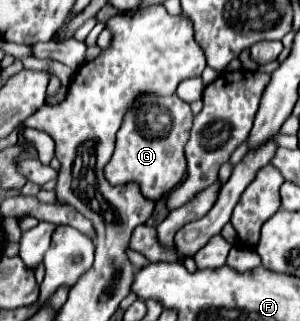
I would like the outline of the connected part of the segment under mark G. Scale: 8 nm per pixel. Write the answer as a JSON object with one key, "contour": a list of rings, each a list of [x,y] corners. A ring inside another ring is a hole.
{"contour":[[[146,96],[138,100],[118,132],[114,156],[104,168],[106,180],[114,186],[136,182],[144,198],[164,198],[186,176],[184,144],[188,142],[190,128],[190,104],[182,102],[178,96]]]}

